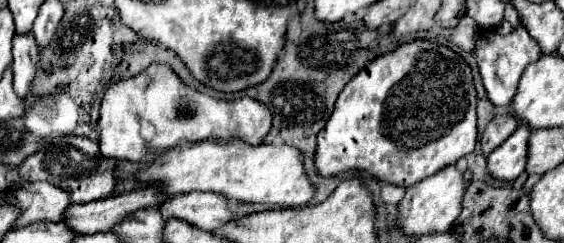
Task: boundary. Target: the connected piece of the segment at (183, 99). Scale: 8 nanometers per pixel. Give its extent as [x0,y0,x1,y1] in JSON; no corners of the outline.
[99,64,271,162]

